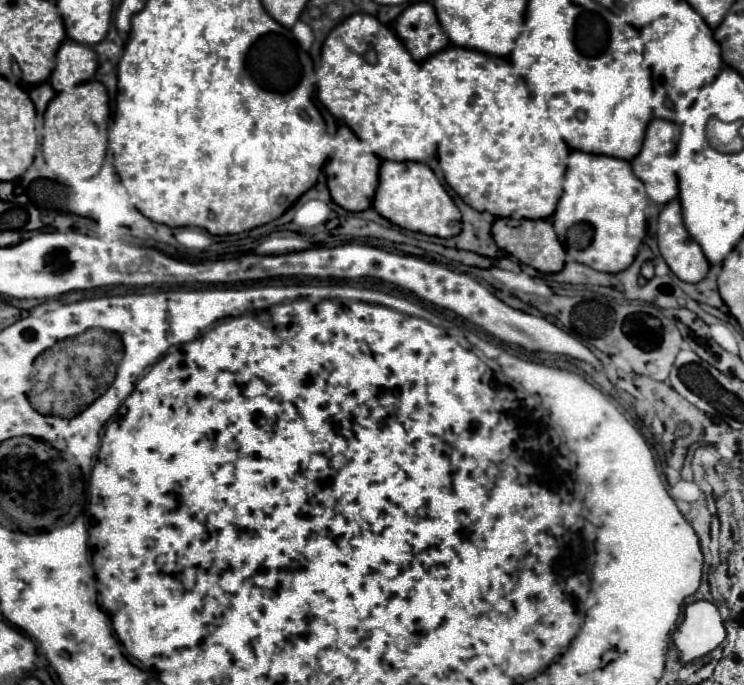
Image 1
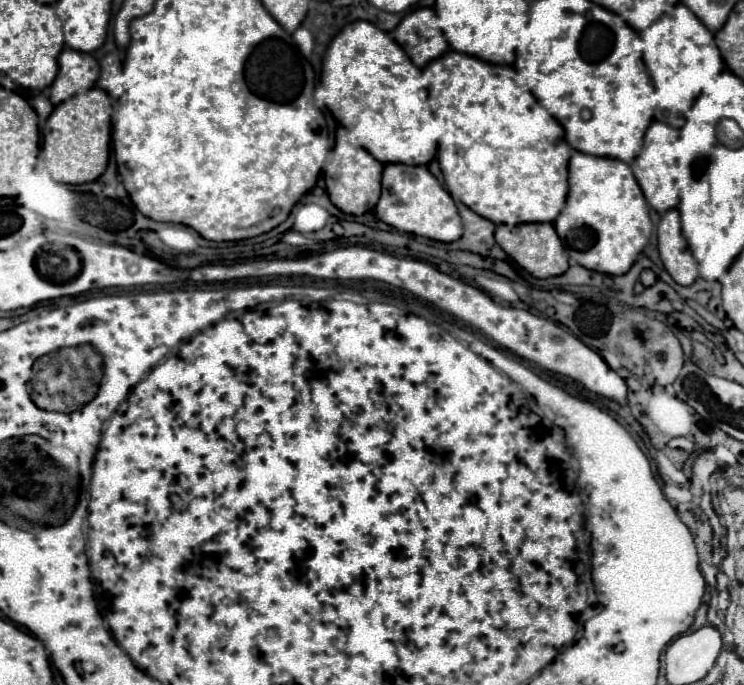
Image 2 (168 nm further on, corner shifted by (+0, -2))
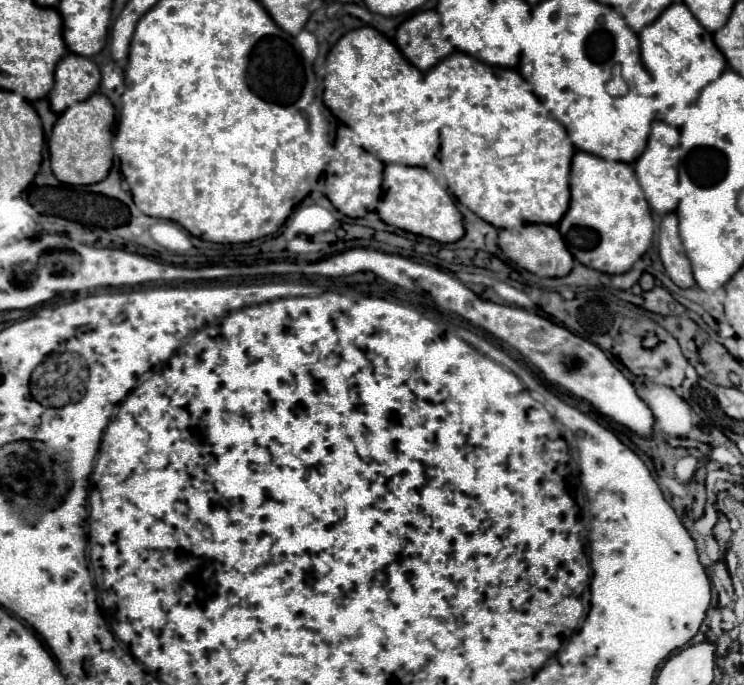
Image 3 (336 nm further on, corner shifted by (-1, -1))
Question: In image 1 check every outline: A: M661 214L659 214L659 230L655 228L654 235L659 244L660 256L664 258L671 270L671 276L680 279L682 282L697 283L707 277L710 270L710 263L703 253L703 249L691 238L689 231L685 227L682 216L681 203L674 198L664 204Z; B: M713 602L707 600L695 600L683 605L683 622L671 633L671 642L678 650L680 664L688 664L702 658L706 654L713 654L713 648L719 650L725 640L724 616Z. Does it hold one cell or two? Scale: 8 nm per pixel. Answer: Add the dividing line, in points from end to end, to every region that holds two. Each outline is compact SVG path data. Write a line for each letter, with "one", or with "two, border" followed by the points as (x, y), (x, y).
A: one
B: one

